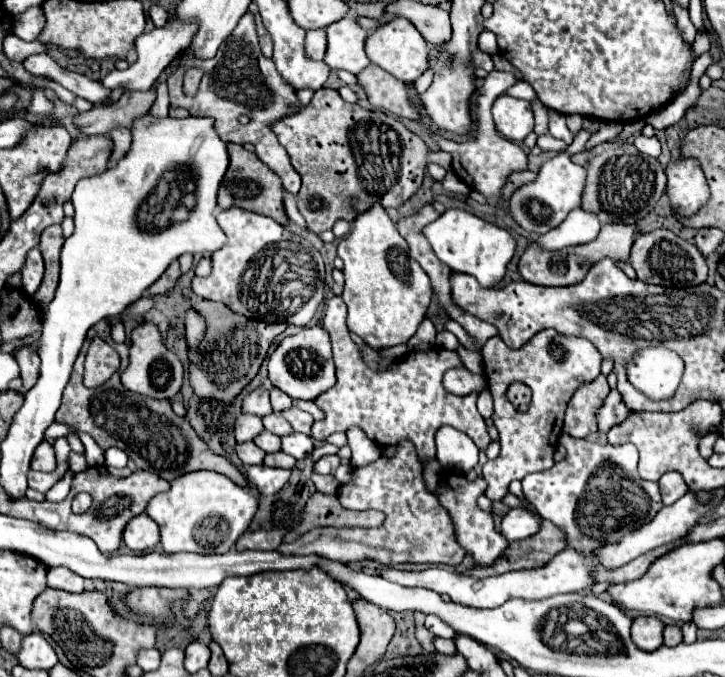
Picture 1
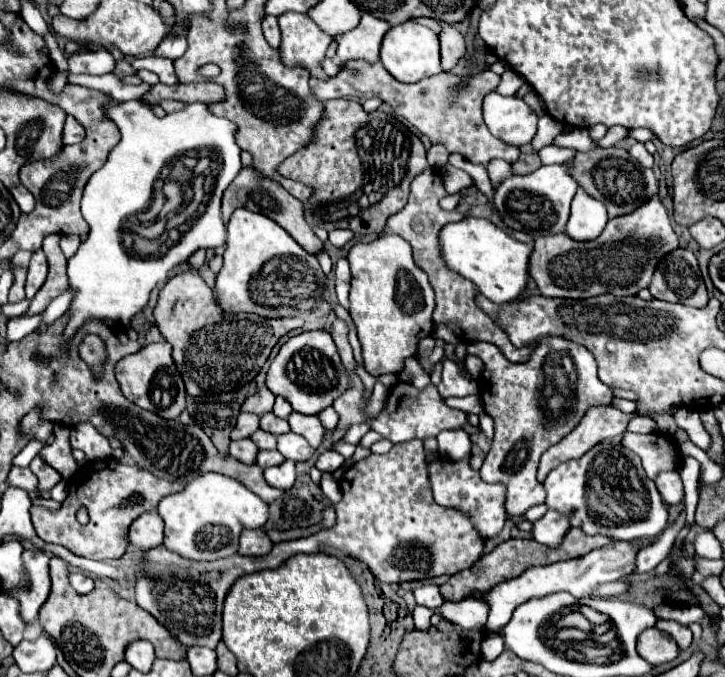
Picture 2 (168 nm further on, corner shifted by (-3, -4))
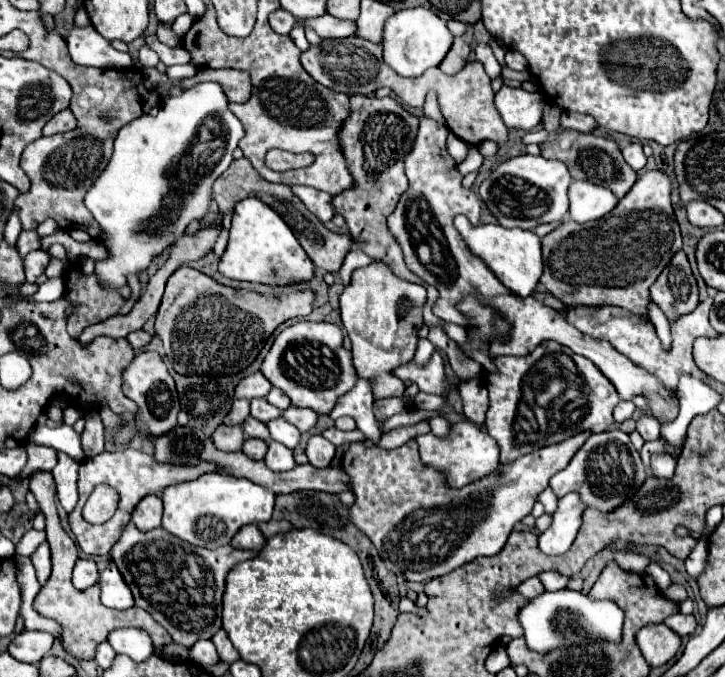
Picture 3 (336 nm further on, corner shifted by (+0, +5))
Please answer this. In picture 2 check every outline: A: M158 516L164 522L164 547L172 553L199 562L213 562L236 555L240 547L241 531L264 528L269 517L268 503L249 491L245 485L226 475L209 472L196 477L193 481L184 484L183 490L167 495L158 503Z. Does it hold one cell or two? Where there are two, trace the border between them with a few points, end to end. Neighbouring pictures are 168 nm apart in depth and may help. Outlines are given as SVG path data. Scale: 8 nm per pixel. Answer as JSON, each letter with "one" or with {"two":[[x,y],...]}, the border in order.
{"A":"one"}

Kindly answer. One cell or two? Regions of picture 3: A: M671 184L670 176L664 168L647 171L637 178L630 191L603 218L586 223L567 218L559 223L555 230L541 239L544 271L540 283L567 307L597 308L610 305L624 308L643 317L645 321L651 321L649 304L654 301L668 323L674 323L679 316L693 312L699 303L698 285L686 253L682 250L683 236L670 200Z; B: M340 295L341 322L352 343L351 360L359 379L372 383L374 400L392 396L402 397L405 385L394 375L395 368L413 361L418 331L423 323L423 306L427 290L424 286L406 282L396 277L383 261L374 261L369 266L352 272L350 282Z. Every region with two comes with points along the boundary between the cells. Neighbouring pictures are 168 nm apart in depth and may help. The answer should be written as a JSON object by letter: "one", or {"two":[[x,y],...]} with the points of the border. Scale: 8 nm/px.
{"A":{"two":[[681,249],[669,260],[649,288],[651,300]]},"B":"one"}

